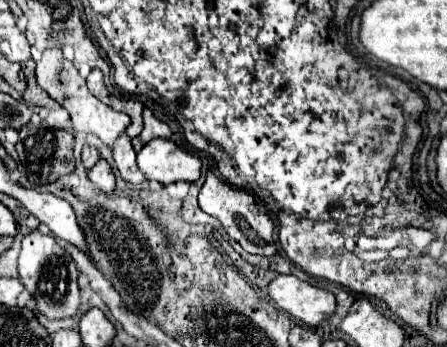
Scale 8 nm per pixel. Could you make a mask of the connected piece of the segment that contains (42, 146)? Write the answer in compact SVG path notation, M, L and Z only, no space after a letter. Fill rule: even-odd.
M28 122L20 130L20 140L16 144L18 160L24 166L28 180L32 184L40 184L40 186L56 182L58 178L62 178L62 176L66 176L74 170L72 148L74 148L74 136L70 132L56 130L56 128L46 128L44 124L36 124L36 122Z

